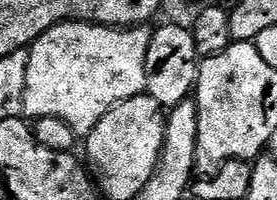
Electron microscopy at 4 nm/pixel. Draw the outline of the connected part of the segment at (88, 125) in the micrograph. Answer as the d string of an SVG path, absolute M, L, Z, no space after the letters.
M69 20L45 30L29 48L28 77L25 81L23 116L61 118L73 126L76 137L85 138L109 110L147 91L147 59L152 29L147 26L112 26L85 20Z

